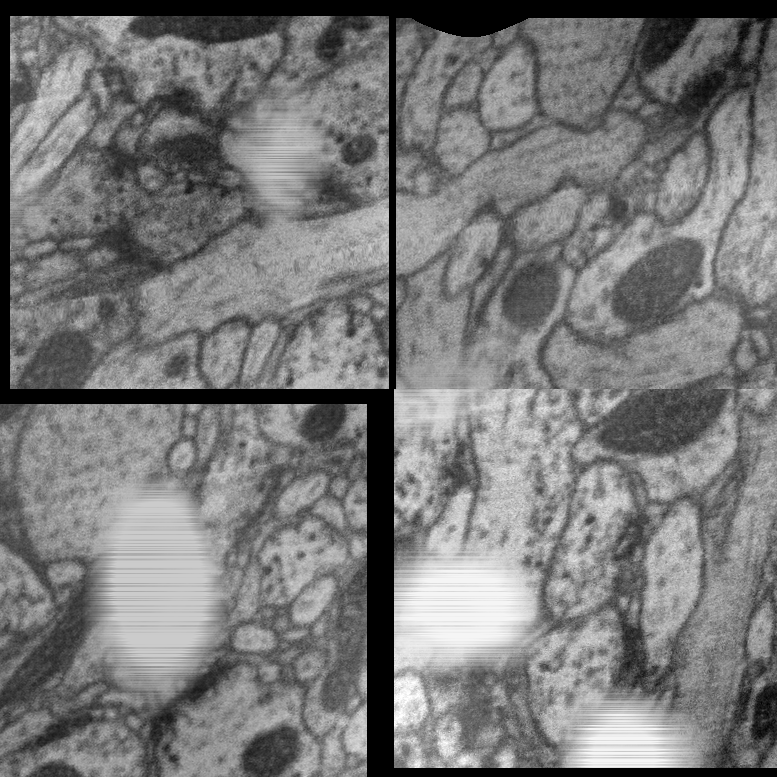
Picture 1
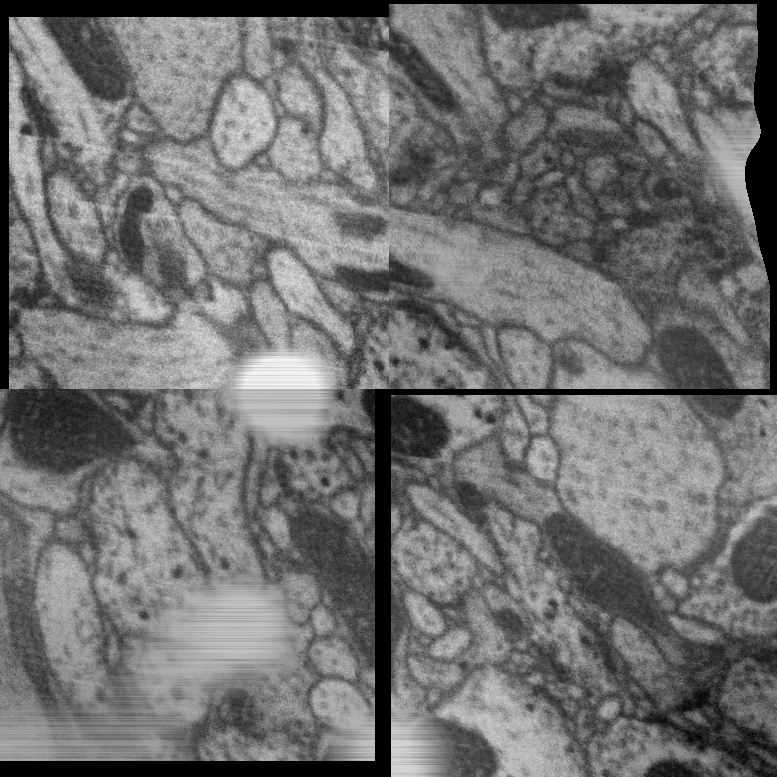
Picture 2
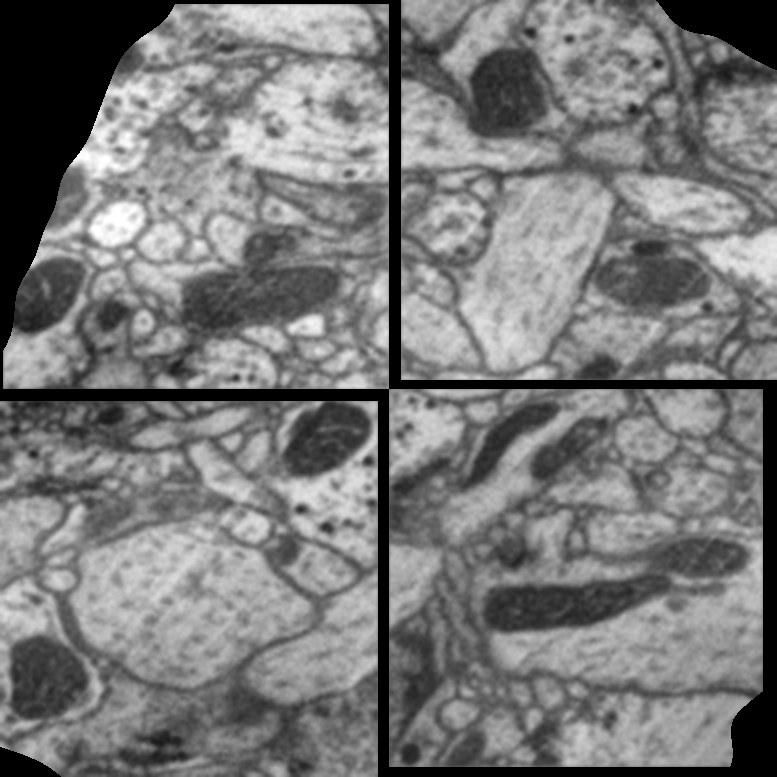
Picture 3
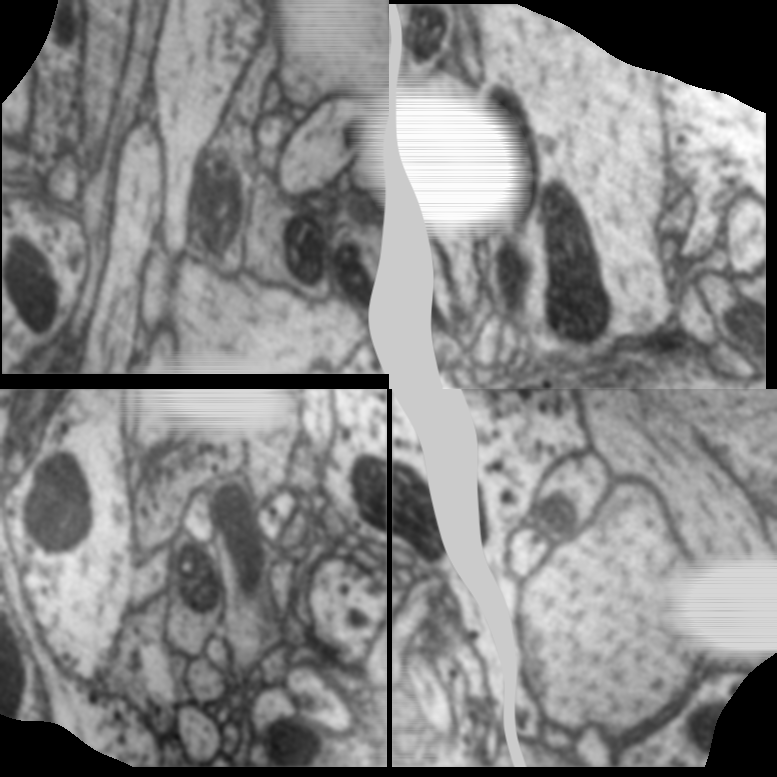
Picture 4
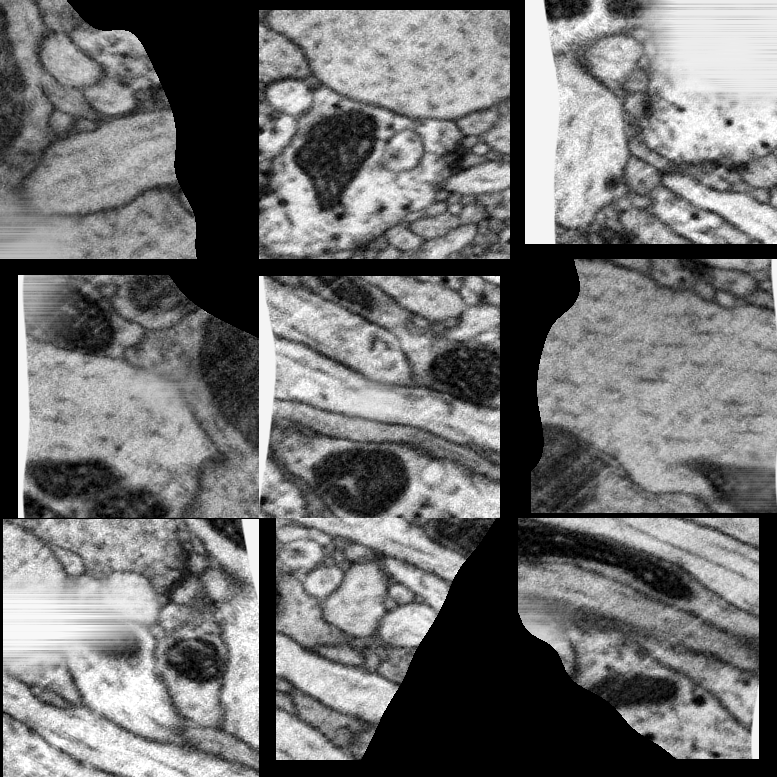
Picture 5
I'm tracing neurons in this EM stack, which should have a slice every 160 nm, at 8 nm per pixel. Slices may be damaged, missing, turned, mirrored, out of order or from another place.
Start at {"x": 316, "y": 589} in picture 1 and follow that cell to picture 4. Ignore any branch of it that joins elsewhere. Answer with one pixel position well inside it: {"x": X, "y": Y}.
{"x": 318, "y": 702}

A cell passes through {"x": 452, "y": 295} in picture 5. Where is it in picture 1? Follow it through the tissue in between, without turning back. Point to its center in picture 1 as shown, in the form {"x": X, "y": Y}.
{"x": 431, "y": 327}

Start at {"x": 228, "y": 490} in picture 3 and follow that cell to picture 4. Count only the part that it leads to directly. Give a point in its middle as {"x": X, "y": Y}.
{"x": 417, "y": 611}

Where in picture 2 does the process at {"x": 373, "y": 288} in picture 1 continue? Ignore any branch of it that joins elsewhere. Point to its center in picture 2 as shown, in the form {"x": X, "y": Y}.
{"x": 349, "y": 301}

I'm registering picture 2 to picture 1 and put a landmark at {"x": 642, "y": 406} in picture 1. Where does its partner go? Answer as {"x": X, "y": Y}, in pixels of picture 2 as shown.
{"x": 88, "y": 411}

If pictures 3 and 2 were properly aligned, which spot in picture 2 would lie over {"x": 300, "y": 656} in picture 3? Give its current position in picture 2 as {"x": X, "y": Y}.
{"x": 622, "y": 345}

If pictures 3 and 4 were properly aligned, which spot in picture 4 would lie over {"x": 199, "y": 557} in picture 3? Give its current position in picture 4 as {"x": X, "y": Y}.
{"x": 562, "y": 593}

